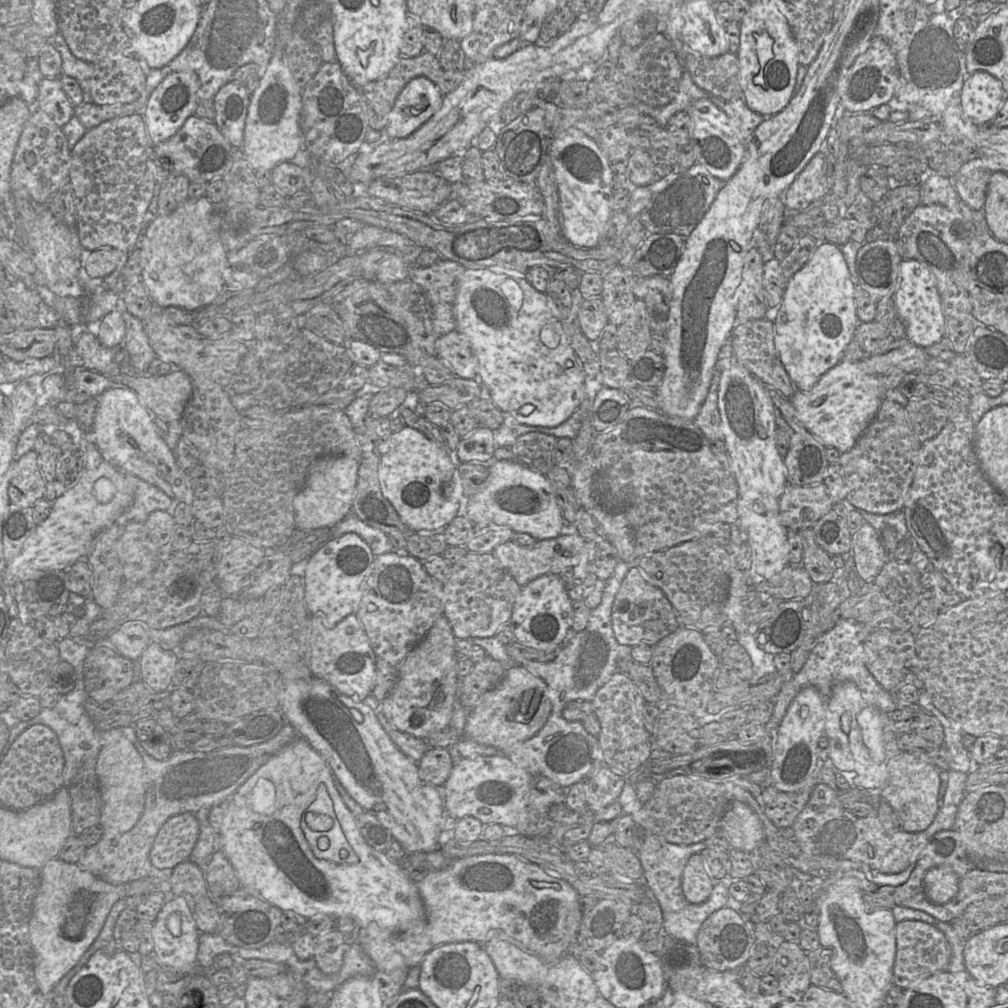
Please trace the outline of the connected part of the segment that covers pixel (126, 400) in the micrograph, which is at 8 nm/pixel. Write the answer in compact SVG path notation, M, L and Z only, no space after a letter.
M128 387L109 388L94 399L97 404L90 440L93 440L103 457L126 475L138 477L162 490L172 500L182 500L191 506L192 492L188 488L188 475L177 463L176 456L163 439L138 395Z

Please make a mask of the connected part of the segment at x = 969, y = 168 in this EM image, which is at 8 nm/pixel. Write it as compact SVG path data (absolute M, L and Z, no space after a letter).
M980 157L965 162L952 179L961 202L972 210L983 209L991 175L992 171Z

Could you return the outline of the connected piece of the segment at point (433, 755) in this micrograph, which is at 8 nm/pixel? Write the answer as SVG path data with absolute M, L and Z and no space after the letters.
M429 748L418 763L422 778L434 787L443 786L453 763L446 748Z

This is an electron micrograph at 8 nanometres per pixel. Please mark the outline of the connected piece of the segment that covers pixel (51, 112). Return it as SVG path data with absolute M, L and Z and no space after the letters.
M43 78L38 87L35 106L48 114L60 128L73 117L73 106L68 101L59 78Z

